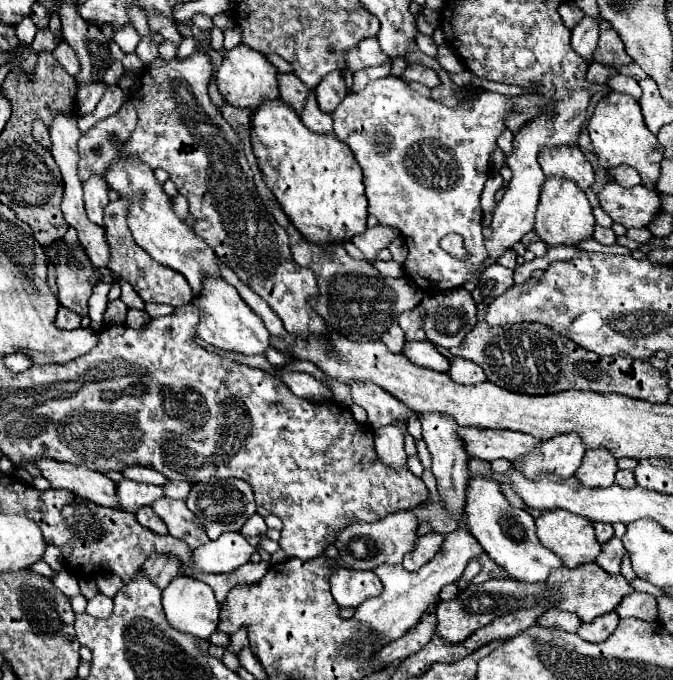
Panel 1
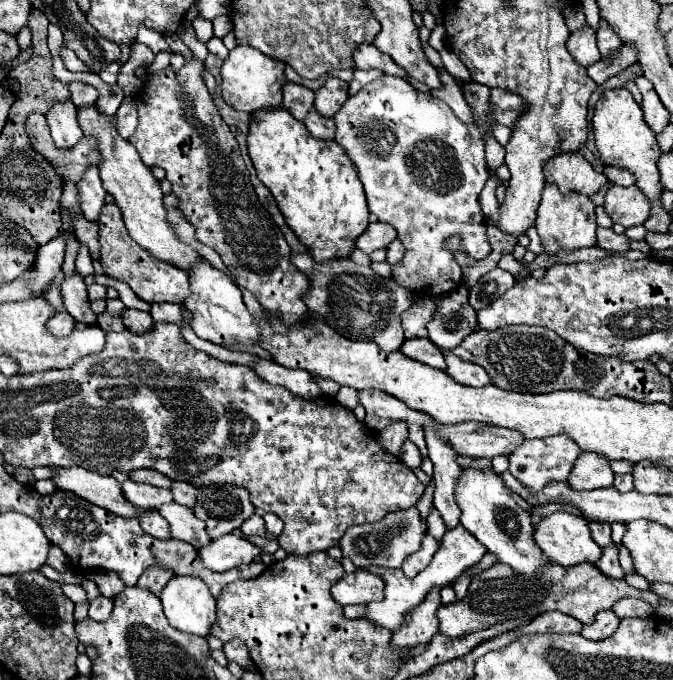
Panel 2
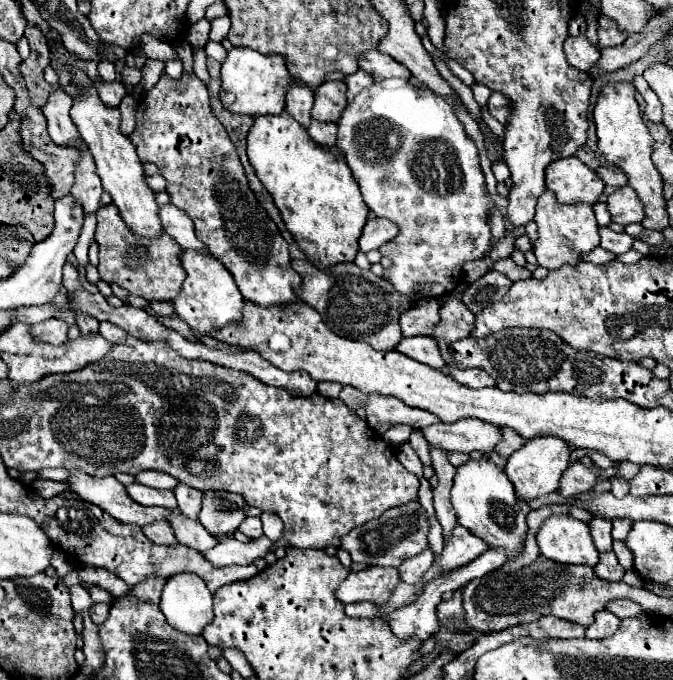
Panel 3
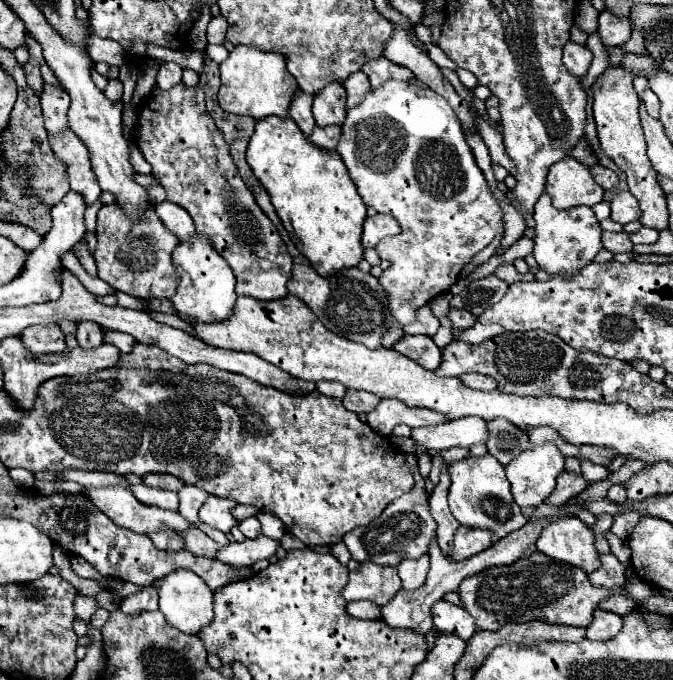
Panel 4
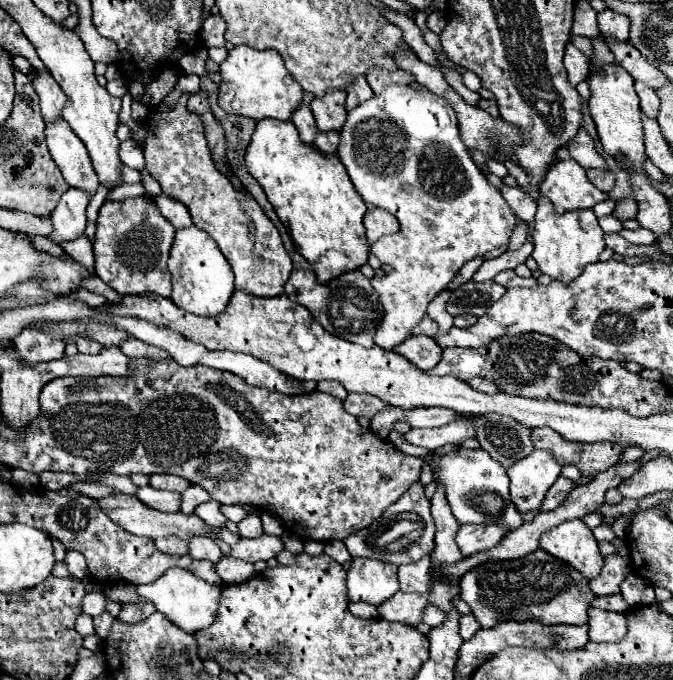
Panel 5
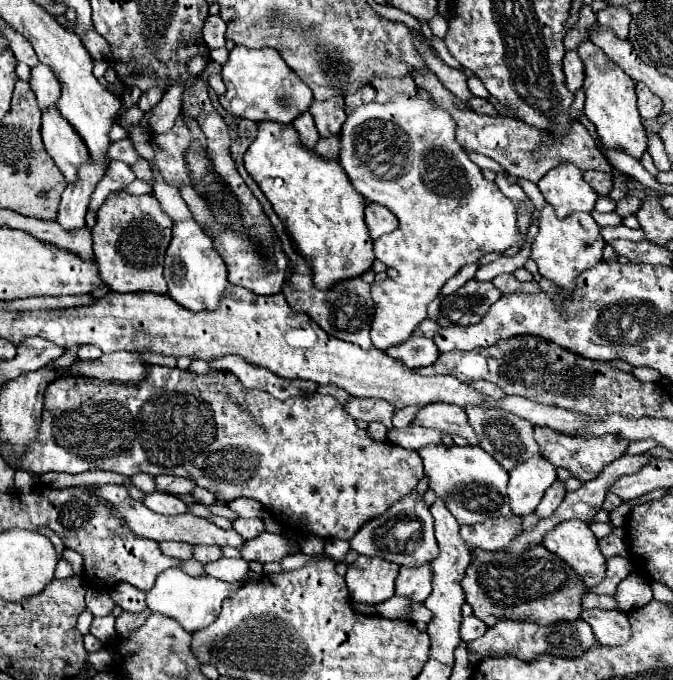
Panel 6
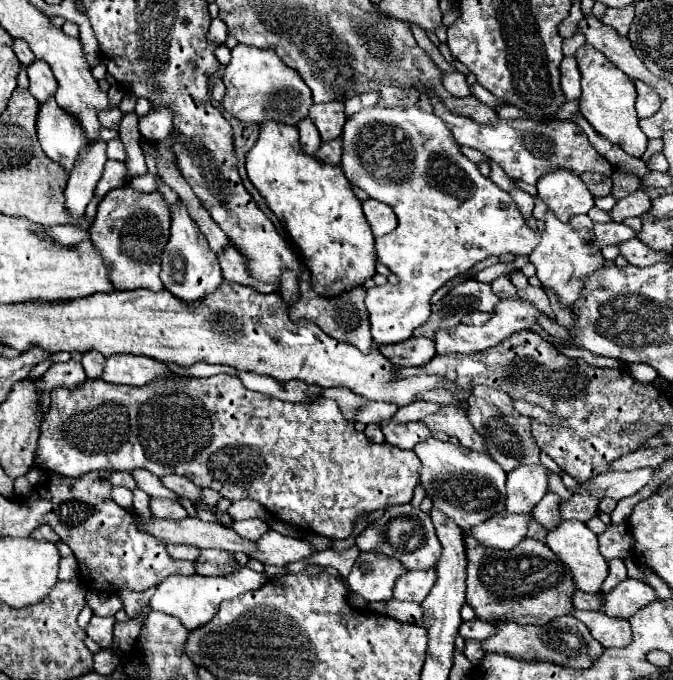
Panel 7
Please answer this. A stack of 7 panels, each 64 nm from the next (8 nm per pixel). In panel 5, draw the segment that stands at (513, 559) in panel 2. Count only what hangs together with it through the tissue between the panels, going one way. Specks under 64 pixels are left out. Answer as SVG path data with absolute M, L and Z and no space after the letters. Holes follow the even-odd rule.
M484 450L448 452L438 464L438 482L446 488L452 514L460 524L500 524L506 530L518 528L524 520L510 500L506 470Z

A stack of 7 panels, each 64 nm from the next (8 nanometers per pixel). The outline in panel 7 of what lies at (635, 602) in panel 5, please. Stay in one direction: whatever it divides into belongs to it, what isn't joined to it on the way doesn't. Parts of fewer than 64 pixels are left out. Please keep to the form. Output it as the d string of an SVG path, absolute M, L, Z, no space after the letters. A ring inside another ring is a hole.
M626 578L610 594L604 596L604 608L602 610L608 616L630 618L632 614L636 614L640 608L644 608L652 600L656 600L656 594L646 582Z

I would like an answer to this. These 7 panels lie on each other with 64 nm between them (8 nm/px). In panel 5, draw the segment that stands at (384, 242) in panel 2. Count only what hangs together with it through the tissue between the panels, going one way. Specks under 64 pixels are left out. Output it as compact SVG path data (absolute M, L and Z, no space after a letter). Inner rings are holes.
M374 208L364 216L364 226L366 226L366 238L368 238L370 246L378 238L382 238L386 234L396 234L400 230L398 220L390 212L380 210L380 208Z

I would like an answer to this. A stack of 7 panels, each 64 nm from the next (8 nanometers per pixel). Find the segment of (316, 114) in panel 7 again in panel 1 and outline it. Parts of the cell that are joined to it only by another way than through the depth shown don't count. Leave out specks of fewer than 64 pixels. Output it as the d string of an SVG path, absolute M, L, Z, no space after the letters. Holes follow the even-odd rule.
M334 70L322 78L322 82L316 88L316 98L318 106L324 112L332 112L348 94L346 84L344 84L344 70Z

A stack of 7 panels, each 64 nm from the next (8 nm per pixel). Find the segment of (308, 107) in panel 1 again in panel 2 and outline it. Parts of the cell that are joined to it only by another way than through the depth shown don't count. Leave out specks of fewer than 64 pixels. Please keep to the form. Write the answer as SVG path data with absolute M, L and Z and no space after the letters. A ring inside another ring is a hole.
M312 108L312 112L308 112L308 116L304 118L304 124L306 124L308 132L320 140L332 140L334 138L334 120L320 116L316 112L316 108Z

